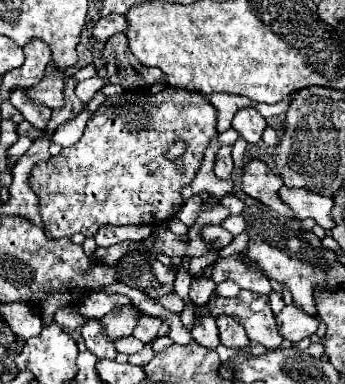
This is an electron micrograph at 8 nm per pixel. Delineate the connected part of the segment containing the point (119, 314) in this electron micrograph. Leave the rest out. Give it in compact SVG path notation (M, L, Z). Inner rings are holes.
M123 306L123 308L115 308L113 312L105 314L101 324L103 324L103 334L107 336L107 340L115 342L121 340L123 336L131 336L135 324L139 318L139 310L135 306Z

